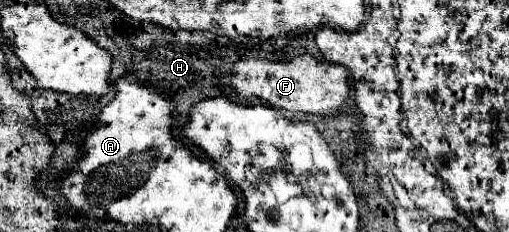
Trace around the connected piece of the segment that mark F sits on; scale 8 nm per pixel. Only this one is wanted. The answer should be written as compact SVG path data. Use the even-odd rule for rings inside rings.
M297 56L291 62L269 62L269 60L241 60L233 66L231 86L243 98L243 102L261 98L267 100L273 108L287 108L293 112L317 112L317 114L335 114L337 108L345 102L349 86L349 72L339 64L321 64L311 56Z

